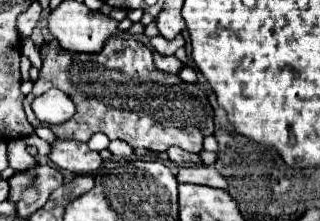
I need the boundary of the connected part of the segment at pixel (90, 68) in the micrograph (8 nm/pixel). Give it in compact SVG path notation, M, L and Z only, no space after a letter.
M112 36L106 40L104 48L96 54L76 54L60 48L56 40L40 46L40 58L42 68L40 76L34 82L32 92L24 98L24 110L28 116L28 122L36 128L36 116L32 114L30 102L34 96L44 94L50 88L58 88L66 92L72 102L76 104L76 114L60 126L50 126L50 130L56 134L56 138L72 138L80 142L88 142L92 134L104 132L110 140L124 140L132 148L144 148L144 150L156 150L166 152L170 146L180 146L186 152L200 152L202 150L202 138L206 134L214 132L212 122L212 108L208 104L206 92L198 84L184 84L178 76L176 82L172 82L172 76L164 76L156 70L152 62L152 48L144 42L138 42L130 36Z

